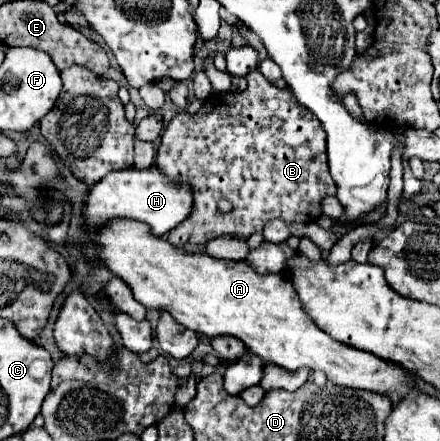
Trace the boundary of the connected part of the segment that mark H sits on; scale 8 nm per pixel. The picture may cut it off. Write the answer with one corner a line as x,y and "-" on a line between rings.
153,162
145,170
125,168
109,172
103,180
99,180
89,192
89,204
83,210
85,230
97,232
107,218
133,218
145,222
153,228
155,236
163,236
181,224
193,210
193,190
189,182
169,180
159,166

